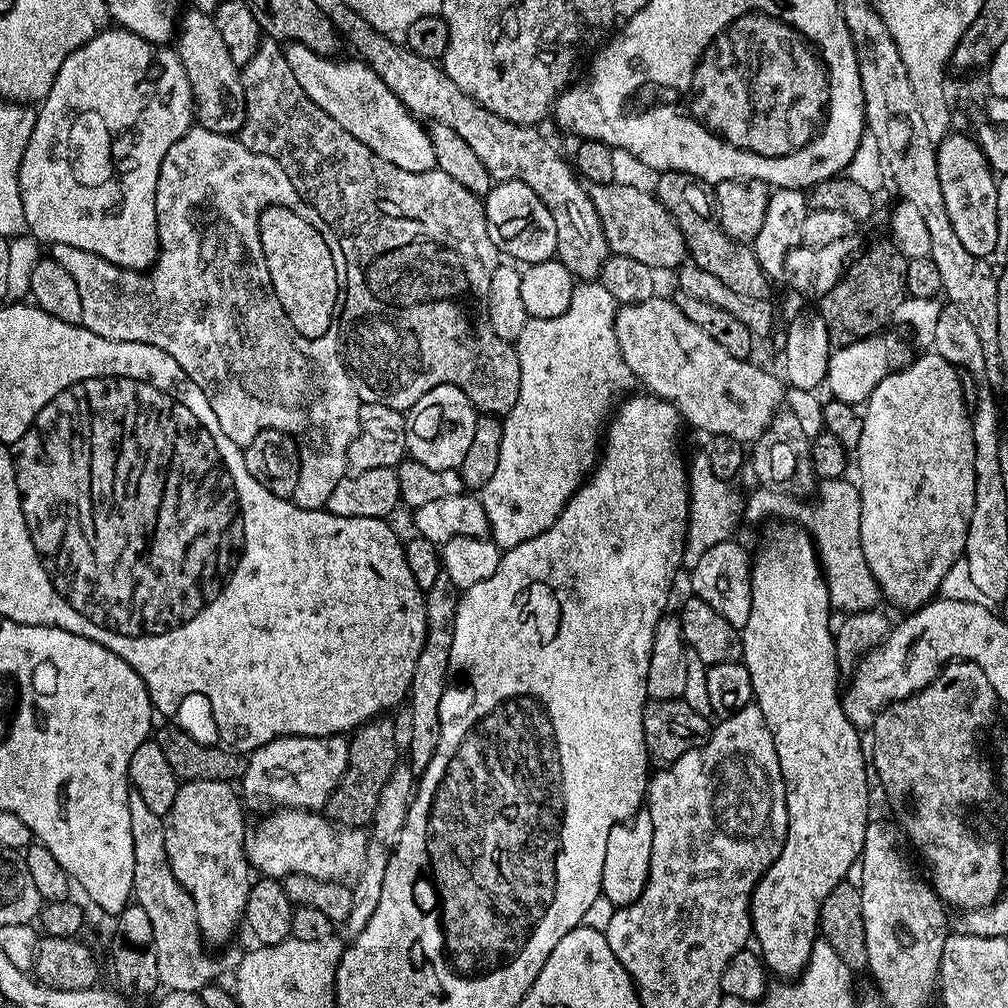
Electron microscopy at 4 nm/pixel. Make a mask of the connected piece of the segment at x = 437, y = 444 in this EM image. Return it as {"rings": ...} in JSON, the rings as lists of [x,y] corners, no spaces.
{"rings":[[[449,384],[434,386],[426,394],[422,394],[406,413],[404,425],[407,455],[422,462],[422,466],[430,466],[434,470],[459,468],[462,458],[466,458],[466,449],[474,438],[477,415],[476,409],[460,388]]]}

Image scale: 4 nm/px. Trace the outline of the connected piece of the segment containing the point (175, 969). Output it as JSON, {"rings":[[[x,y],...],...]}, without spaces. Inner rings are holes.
{"rings":[[[129,791],[130,838],[134,838],[134,882],[132,895],[135,903],[146,910],[154,929],[154,954],[158,954],[158,978],[169,992],[186,990],[199,992],[217,979],[220,960],[207,952],[206,941],[200,934],[198,914],[194,910],[194,898],[174,878],[166,854],[164,822],[162,817],[149,810],[142,802],[142,794]]]}

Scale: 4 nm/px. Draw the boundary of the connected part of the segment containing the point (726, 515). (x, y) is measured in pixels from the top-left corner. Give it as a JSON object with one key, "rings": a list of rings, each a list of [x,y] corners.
{"rings":[[[700,454],[690,460],[690,467],[687,469],[688,483],[690,485],[690,503],[688,505],[688,539],[682,557],[682,564],[685,569],[691,570],[710,550],[710,546],[718,546],[718,542],[726,542],[733,539],[737,534],[736,527],[746,516],[746,504],[738,493],[732,489],[733,485],[726,480],[720,480],[714,470],[710,470],[710,462],[707,455]]]}

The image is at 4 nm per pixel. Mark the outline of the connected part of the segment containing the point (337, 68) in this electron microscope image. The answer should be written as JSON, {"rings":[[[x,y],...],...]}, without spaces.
{"rings":[[[289,43],[283,54],[286,62],[290,62],[290,70],[294,70],[294,78],[298,78],[298,86],[306,90],[308,99],[330,114],[342,130],[354,134],[362,146],[370,146],[378,158],[386,158],[386,162],[411,172],[429,172],[436,167],[429,129],[413,117],[404,103],[388,89],[386,82],[382,82],[382,78],[378,78],[363,60],[320,56],[296,43]]]}

